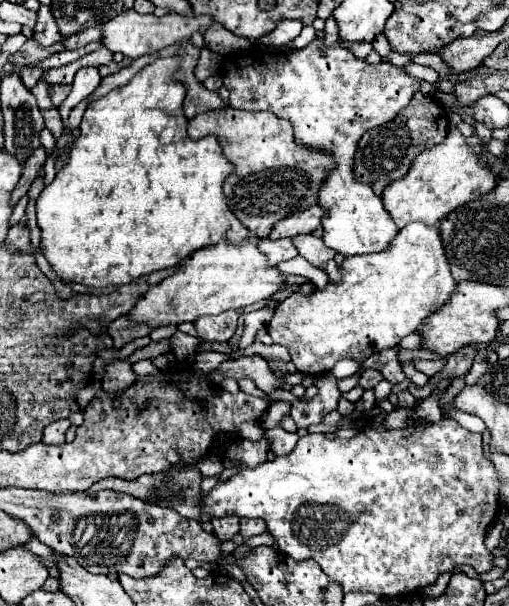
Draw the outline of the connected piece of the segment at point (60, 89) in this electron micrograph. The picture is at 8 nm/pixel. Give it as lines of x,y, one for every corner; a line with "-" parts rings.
55,84
49,88
49,98
55,106
61,106
71,92
71,84

